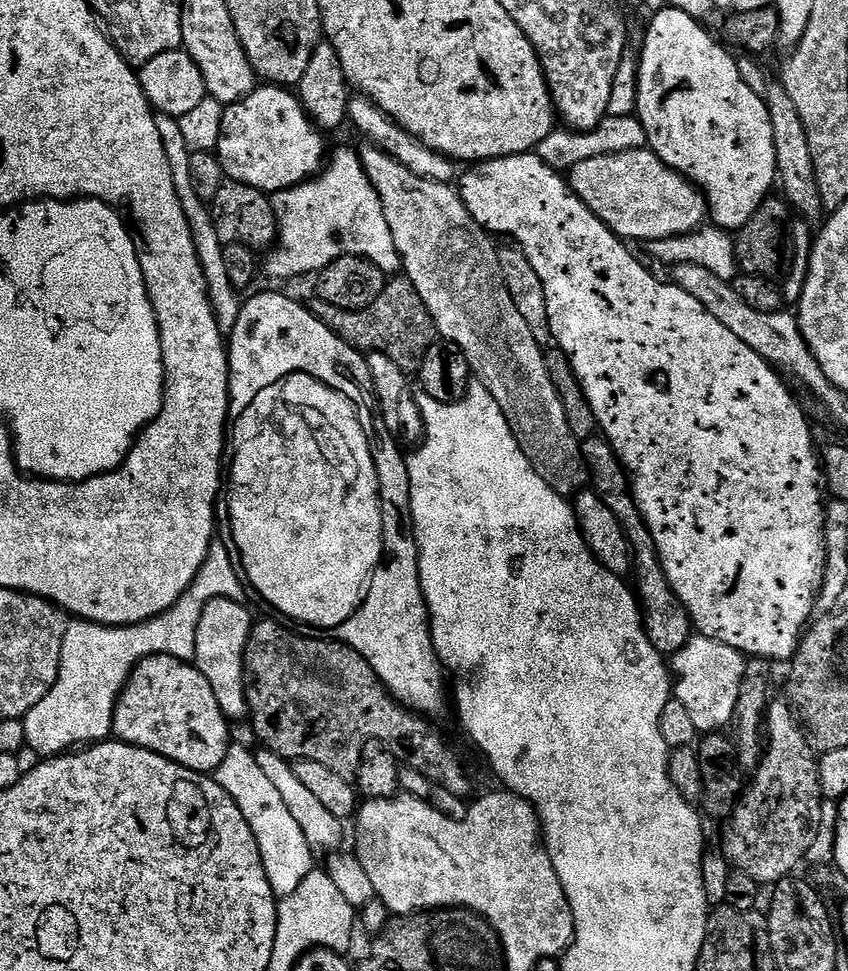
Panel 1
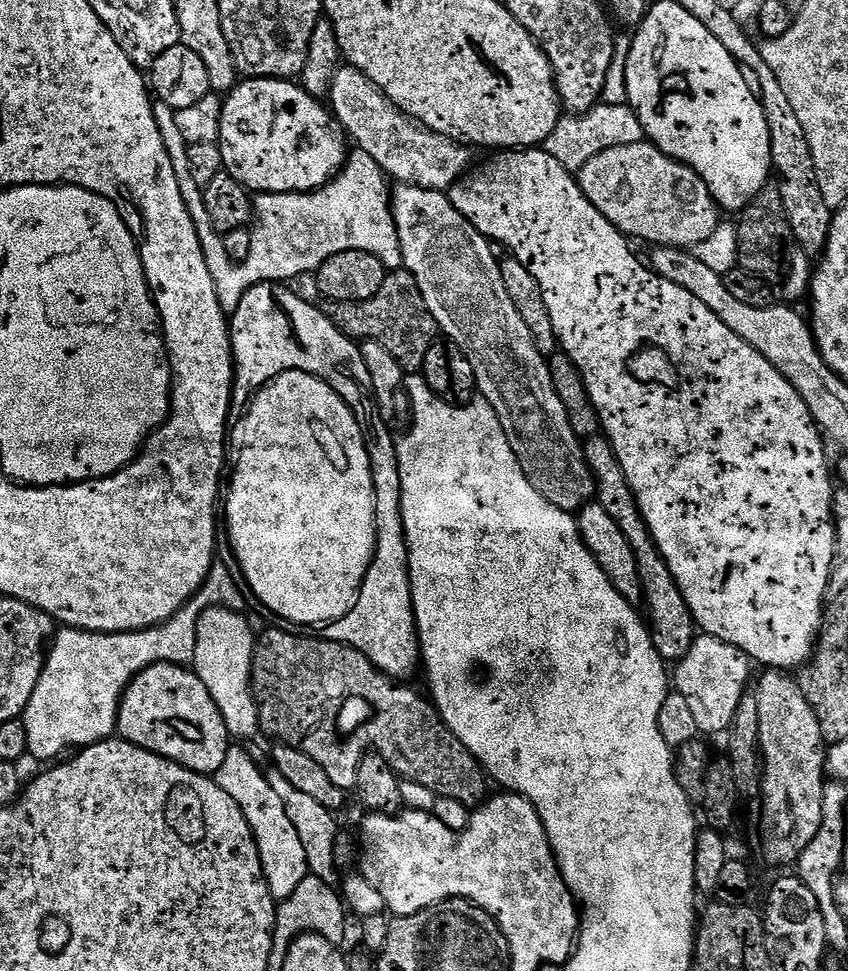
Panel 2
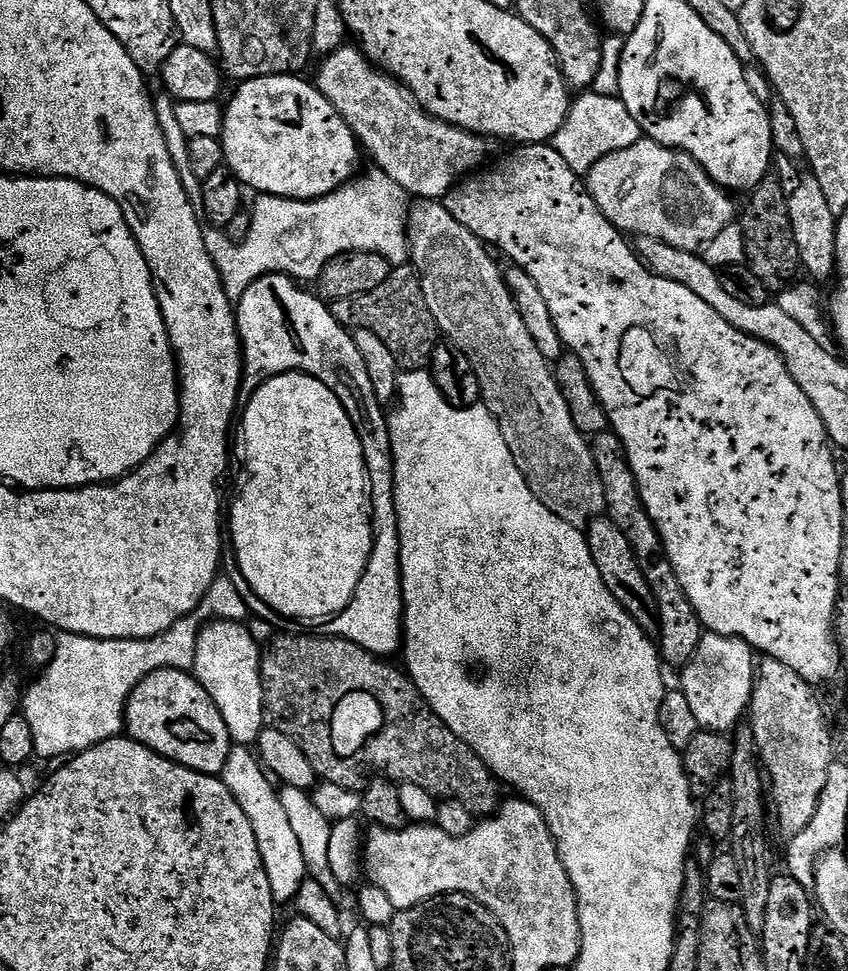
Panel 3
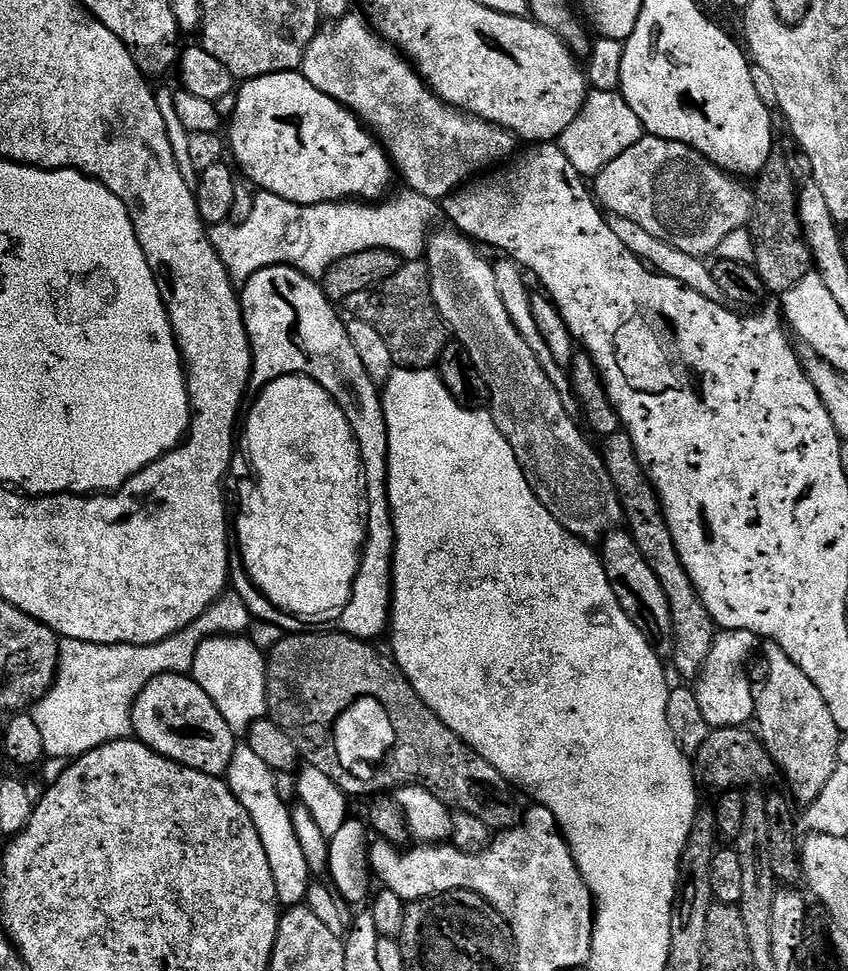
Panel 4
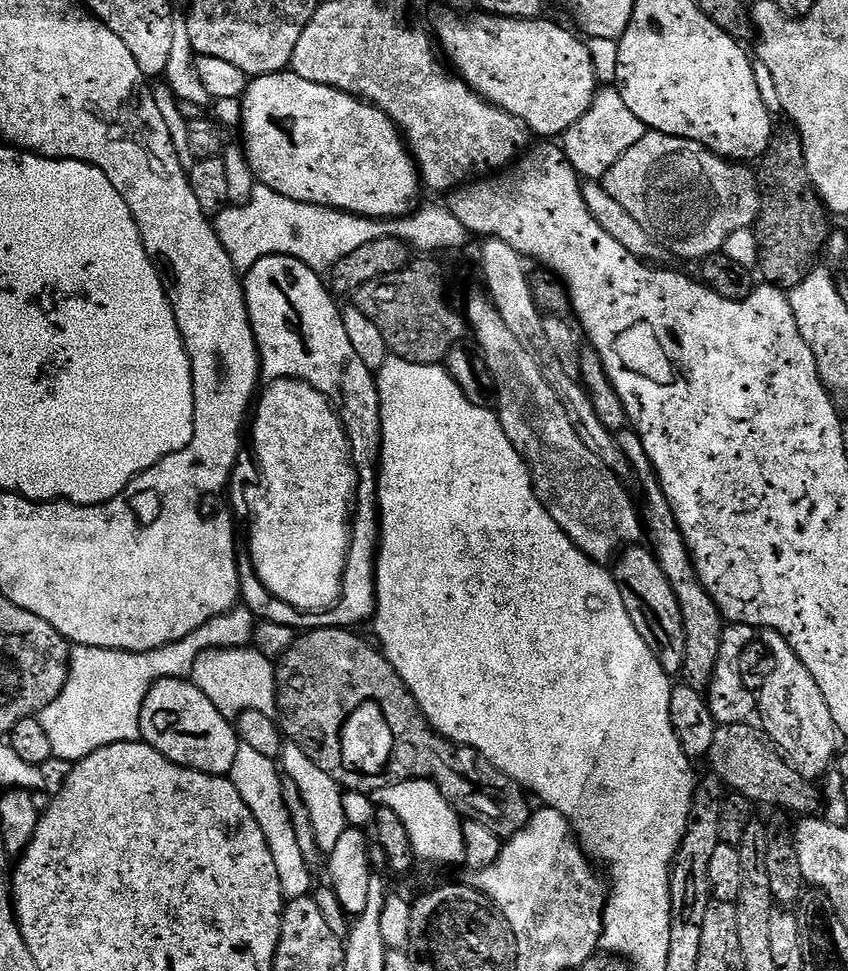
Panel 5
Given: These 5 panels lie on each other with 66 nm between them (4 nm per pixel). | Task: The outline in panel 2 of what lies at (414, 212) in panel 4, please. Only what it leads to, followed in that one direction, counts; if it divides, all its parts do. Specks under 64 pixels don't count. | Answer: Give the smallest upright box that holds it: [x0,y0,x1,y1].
[181,147,404,314]

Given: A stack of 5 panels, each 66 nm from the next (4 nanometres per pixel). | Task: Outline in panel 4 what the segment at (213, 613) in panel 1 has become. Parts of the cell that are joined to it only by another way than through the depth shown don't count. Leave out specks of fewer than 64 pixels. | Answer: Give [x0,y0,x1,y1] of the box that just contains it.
[190,636,268,736]

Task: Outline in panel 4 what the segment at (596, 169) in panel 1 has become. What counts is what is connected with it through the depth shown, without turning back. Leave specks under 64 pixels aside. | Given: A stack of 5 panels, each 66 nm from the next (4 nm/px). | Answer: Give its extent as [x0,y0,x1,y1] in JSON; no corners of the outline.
[594,134,754,258]

